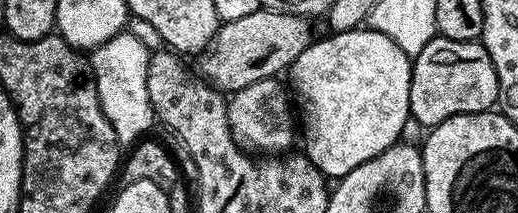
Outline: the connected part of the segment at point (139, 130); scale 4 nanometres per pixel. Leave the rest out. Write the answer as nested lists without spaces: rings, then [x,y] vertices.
[[[129,31],[117,33],[109,42],[90,49],[89,59],[91,69],[97,82],[97,94],[101,102],[101,110],[105,118],[113,126],[120,145],[131,146],[144,139],[151,127],[156,127],[157,117],[153,106],[149,102],[149,58],[152,49],[145,46],[145,42],[133,38]]]

